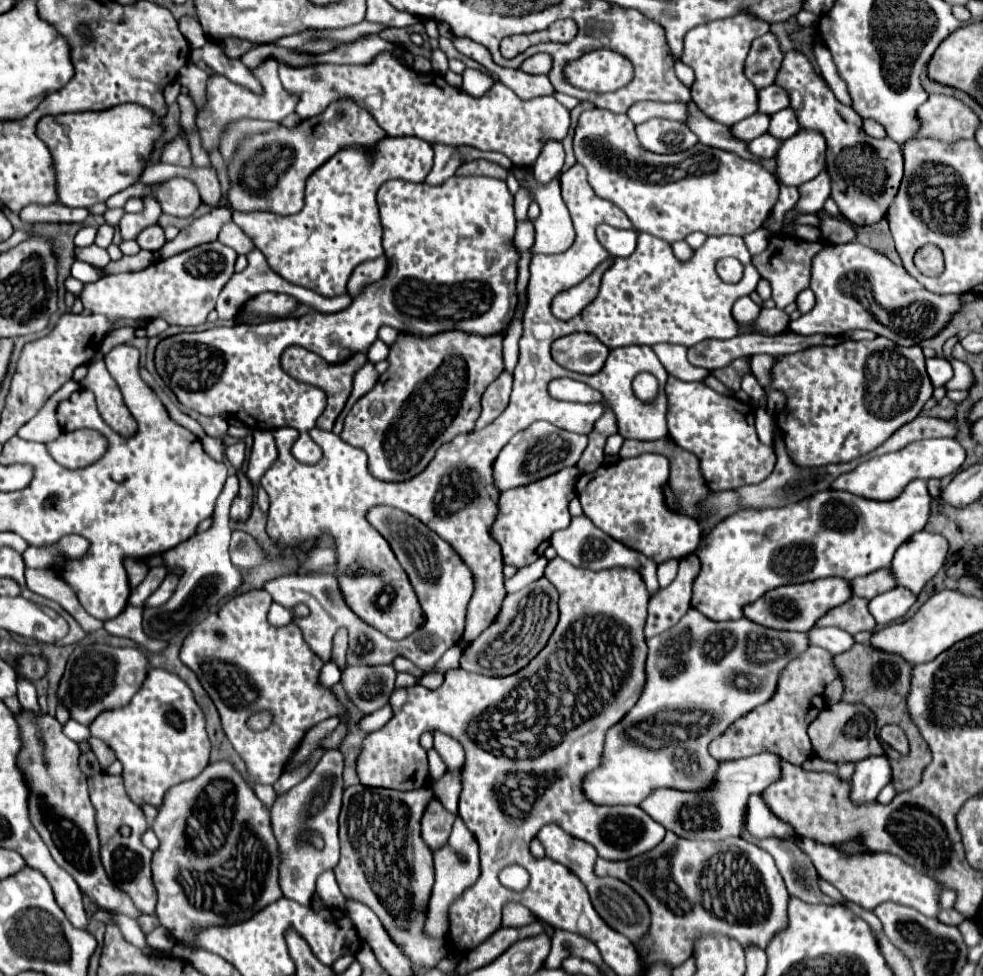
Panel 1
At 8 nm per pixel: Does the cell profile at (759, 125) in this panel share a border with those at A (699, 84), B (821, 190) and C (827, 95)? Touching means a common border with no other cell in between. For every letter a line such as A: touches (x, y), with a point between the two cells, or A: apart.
A: touches (743, 119)
B: apart
C: apart

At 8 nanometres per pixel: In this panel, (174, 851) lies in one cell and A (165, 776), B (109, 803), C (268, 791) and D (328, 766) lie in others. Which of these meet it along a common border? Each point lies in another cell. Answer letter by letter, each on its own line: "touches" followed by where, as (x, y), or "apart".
A: touches (183, 781)
B: touches (153, 882)
C: touches (258, 797)
D: touches (278, 853)

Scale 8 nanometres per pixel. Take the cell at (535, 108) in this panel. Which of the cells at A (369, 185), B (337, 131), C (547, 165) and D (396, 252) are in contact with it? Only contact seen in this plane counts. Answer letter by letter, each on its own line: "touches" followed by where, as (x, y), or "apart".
A: touches (425, 141)
B: touches (358, 104)
C: touches (537, 156)
D: touches (440, 183)

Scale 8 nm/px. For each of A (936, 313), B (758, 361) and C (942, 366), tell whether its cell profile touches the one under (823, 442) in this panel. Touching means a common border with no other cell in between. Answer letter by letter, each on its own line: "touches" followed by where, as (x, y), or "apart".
A: touches (896, 343)
B: touches (769, 372)
C: touches (928, 375)

